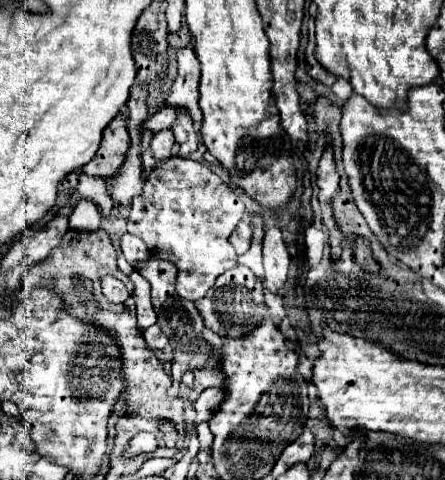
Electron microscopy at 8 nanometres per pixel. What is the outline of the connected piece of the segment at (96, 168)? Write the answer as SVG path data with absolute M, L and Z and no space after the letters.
M118 115L108 127L102 137L102 145L96 153L96 157L82 167L82 173L98 179L106 179L116 175L116 171L126 161L126 151L130 147L130 135L126 129L126 121L122 115Z

